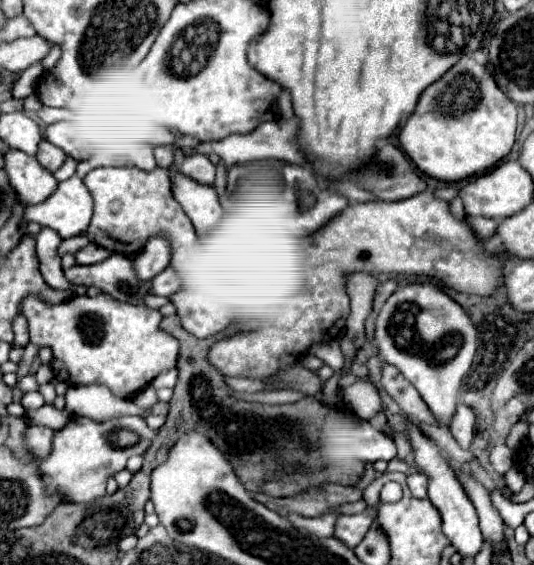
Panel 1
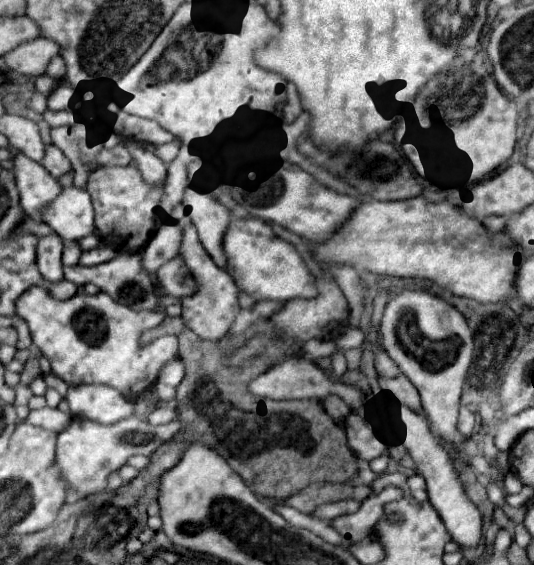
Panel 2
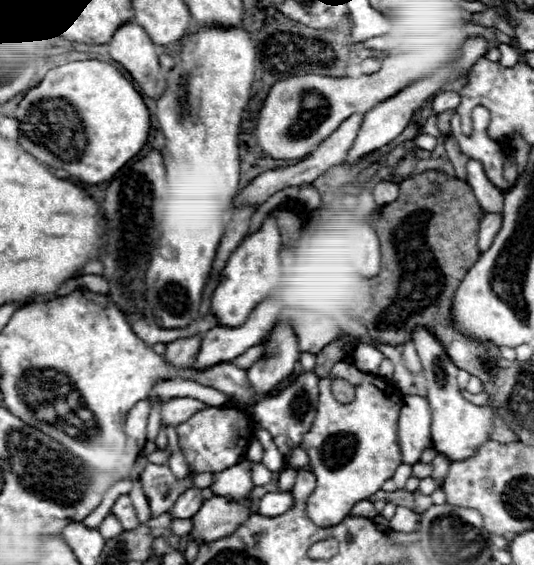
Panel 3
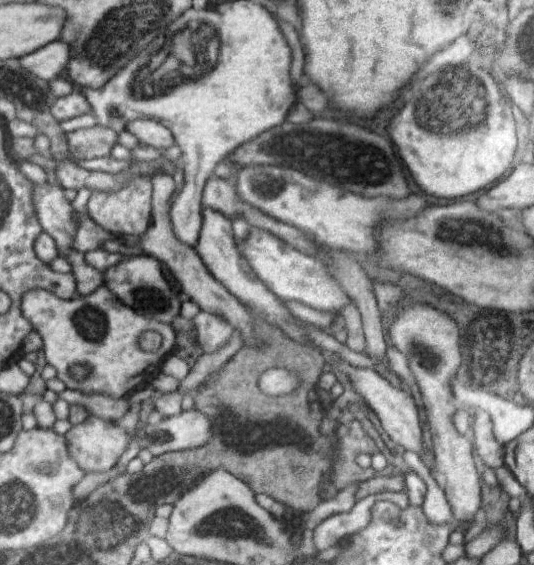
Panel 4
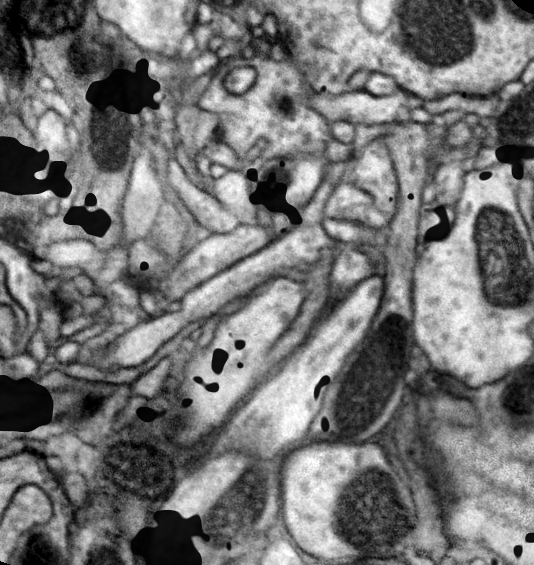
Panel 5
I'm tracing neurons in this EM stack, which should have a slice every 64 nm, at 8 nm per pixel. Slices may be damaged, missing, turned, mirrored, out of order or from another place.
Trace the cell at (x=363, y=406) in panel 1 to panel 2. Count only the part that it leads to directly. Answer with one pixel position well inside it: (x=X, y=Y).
(x=295, y=379)

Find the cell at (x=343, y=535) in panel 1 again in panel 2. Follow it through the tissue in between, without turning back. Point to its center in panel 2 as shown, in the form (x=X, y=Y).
(x=360, y=525)

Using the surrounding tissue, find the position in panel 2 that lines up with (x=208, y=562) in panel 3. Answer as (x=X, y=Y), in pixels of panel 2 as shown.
(x=1, y=178)

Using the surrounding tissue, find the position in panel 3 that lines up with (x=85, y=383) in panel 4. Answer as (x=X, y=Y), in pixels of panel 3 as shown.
(x=396, y=446)

